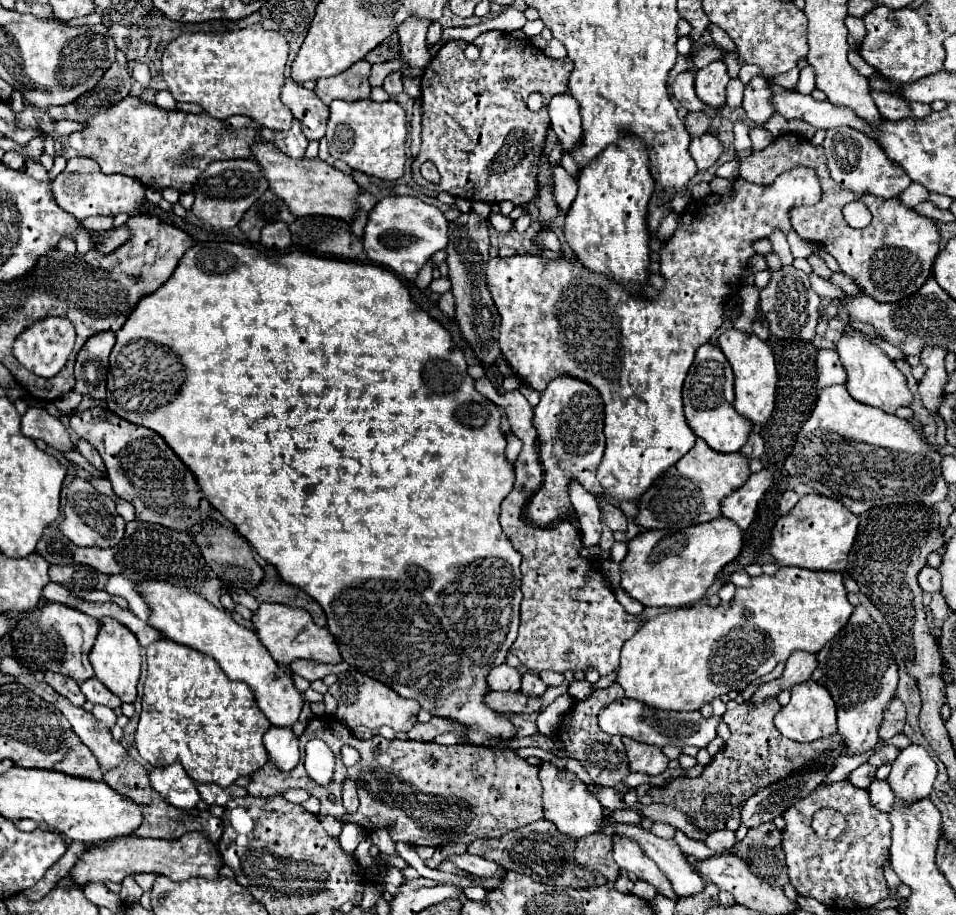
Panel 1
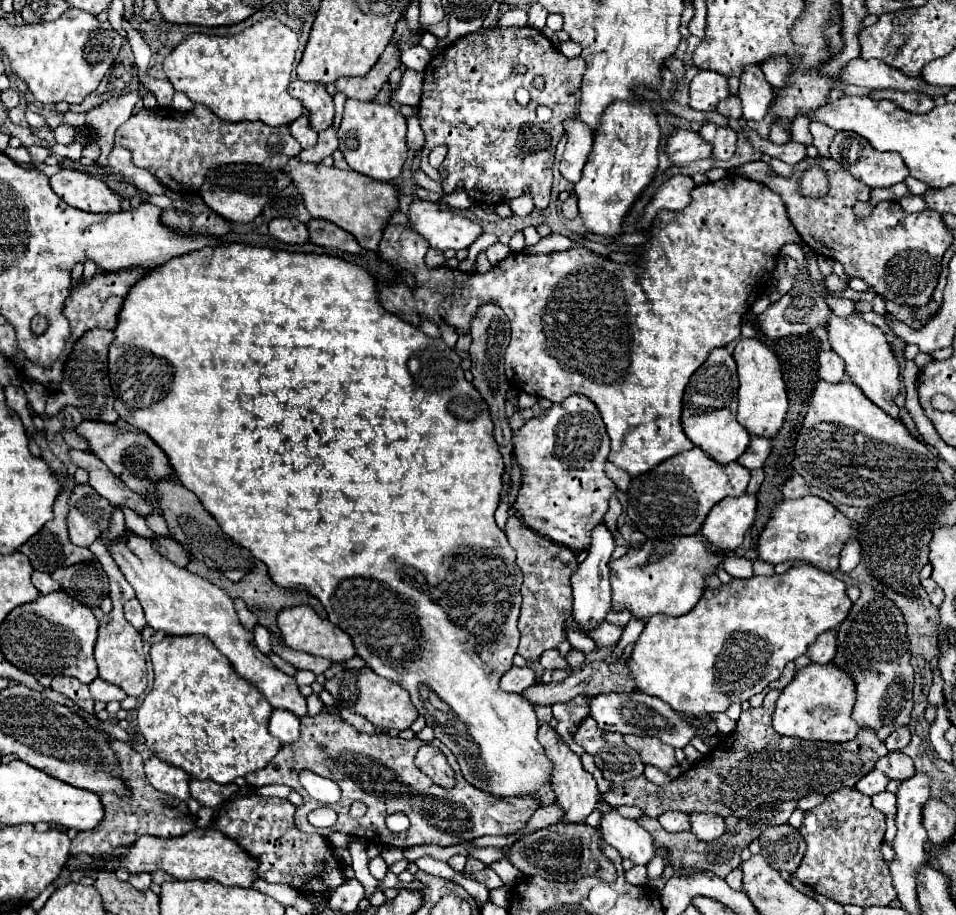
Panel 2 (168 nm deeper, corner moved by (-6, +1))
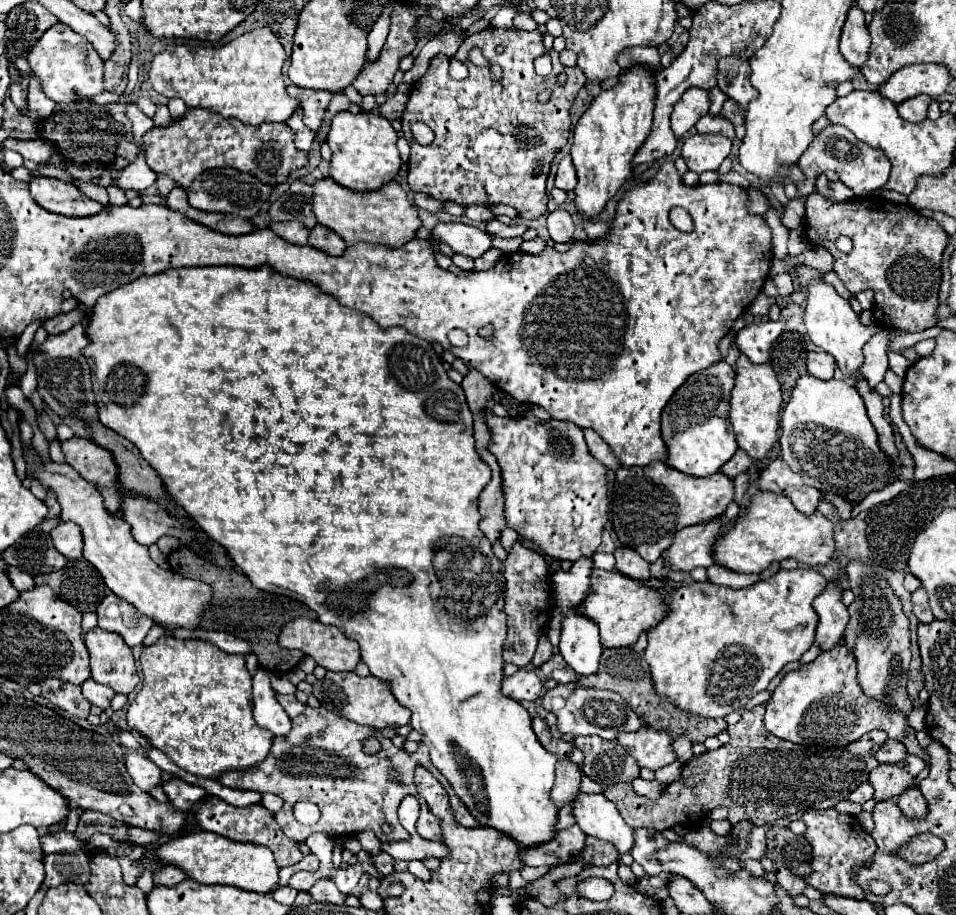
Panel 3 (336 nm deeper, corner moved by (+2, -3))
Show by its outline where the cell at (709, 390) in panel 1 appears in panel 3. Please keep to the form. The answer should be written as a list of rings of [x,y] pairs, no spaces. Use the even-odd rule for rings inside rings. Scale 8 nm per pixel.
[[[714,362],[710,368],[692,374],[670,398],[662,410],[662,440],[668,450],[666,464],[678,472],[702,478],[726,464],[738,450],[730,426],[730,392],[734,388],[734,370],[728,362]]]

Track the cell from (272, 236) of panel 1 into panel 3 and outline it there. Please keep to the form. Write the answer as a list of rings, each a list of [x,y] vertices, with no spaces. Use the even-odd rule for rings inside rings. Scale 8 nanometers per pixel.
[[[270,222],[270,230],[292,244],[308,244],[310,230],[302,222]]]

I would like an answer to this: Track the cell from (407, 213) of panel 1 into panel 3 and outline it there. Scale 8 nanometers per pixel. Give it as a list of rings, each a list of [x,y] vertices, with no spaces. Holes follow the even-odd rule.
[[[450,222],[450,224],[438,224],[432,230],[432,236],[438,242],[448,242],[454,252],[470,256],[470,258],[480,258],[484,252],[492,248],[492,236],[486,232],[478,230],[476,226],[466,226],[462,222]]]

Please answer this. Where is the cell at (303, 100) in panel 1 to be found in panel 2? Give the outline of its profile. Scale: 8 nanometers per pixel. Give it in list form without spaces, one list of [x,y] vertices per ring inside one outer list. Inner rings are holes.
[[[296,78],[288,86],[288,94],[292,98],[298,98],[302,102],[302,106],[308,110],[312,130],[322,132],[322,130],[332,126],[334,102],[332,102],[332,96],[326,92],[326,88],[322,84],[302,82],[302,80]]]

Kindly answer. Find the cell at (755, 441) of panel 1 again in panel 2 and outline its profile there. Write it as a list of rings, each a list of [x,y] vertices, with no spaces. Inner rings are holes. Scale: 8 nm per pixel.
[[[752,436],[748,450],[738,458],[738,462],[742,466],[746,466],[748,470],[762,468],[762,464],[768,458],[768,454],[770,454],[770,440],[768,438],[760,438],[760,436]]]

